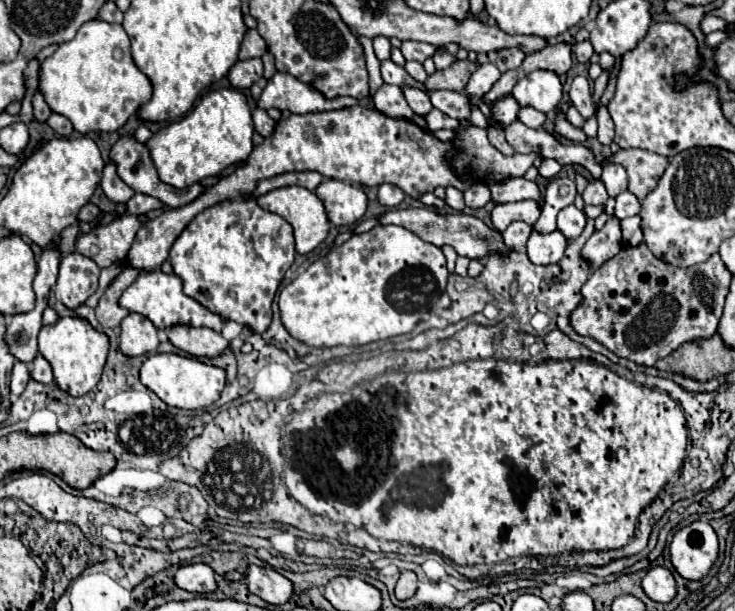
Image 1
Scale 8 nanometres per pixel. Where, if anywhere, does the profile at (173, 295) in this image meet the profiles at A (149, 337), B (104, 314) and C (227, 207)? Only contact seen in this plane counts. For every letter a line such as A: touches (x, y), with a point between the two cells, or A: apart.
A: touches (146, 318)
B: touches (122, 293)
C: touches (198, 300)

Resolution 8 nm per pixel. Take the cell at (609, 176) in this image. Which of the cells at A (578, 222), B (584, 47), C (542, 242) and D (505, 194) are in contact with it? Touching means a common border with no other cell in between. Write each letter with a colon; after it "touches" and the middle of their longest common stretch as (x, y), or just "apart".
A: apart
B: apart
C: apart
D: apart

